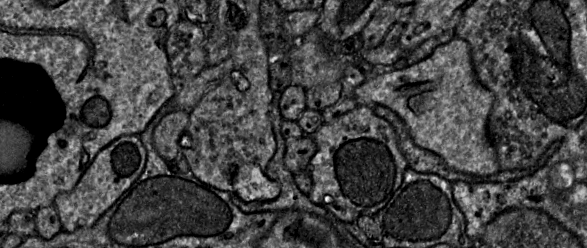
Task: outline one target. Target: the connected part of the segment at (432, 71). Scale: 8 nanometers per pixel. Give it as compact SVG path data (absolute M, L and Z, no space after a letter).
M454 37L448 43L438 46L428 58L417 64L367 78L355 89L354 94L358 104L382 105L395 112L405 123L413 142L418 147L439 155L449 167L475 177L488 177L501 171L487 130L495 95L477 79L470 46L465 40Z

